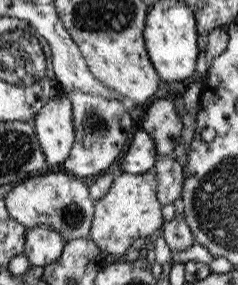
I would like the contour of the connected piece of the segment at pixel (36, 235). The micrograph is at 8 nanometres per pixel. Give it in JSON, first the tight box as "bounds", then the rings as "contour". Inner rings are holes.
{"bounds":[26,226,65,267],"contour":[[[45,226],[30,229],[30,243],[26,243],[26,259],[30,265],[44,267],[56,262],[65,249],[65,240],[60,232]]]}

